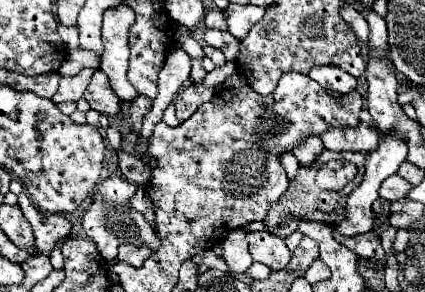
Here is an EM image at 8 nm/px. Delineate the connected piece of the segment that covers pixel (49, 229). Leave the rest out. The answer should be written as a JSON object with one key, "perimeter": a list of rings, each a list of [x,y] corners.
{"perimeter":[[[25,193],[19,195],[19,207],[35,231],[35,247],[39,253],[49,255],[55,243],[71,233],[71,221],[65,219],[65,215],[49,215],[37,211]]]}

